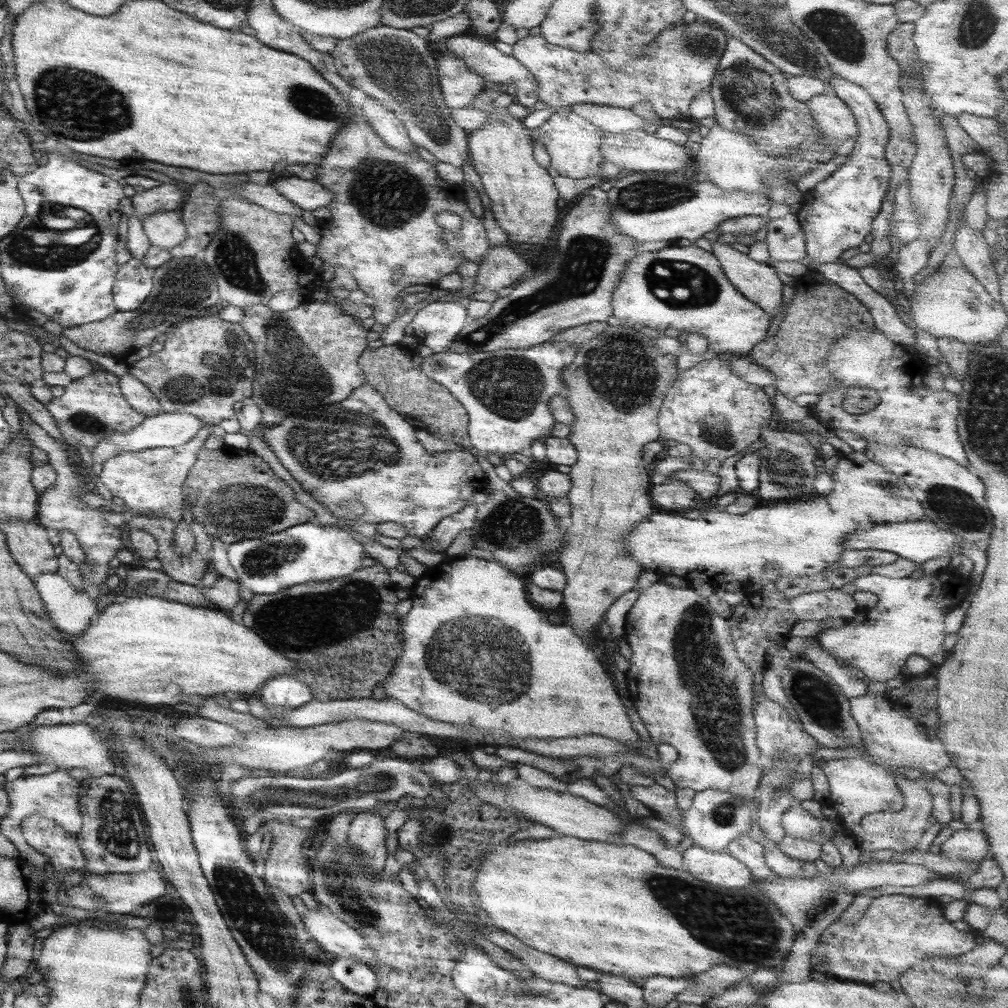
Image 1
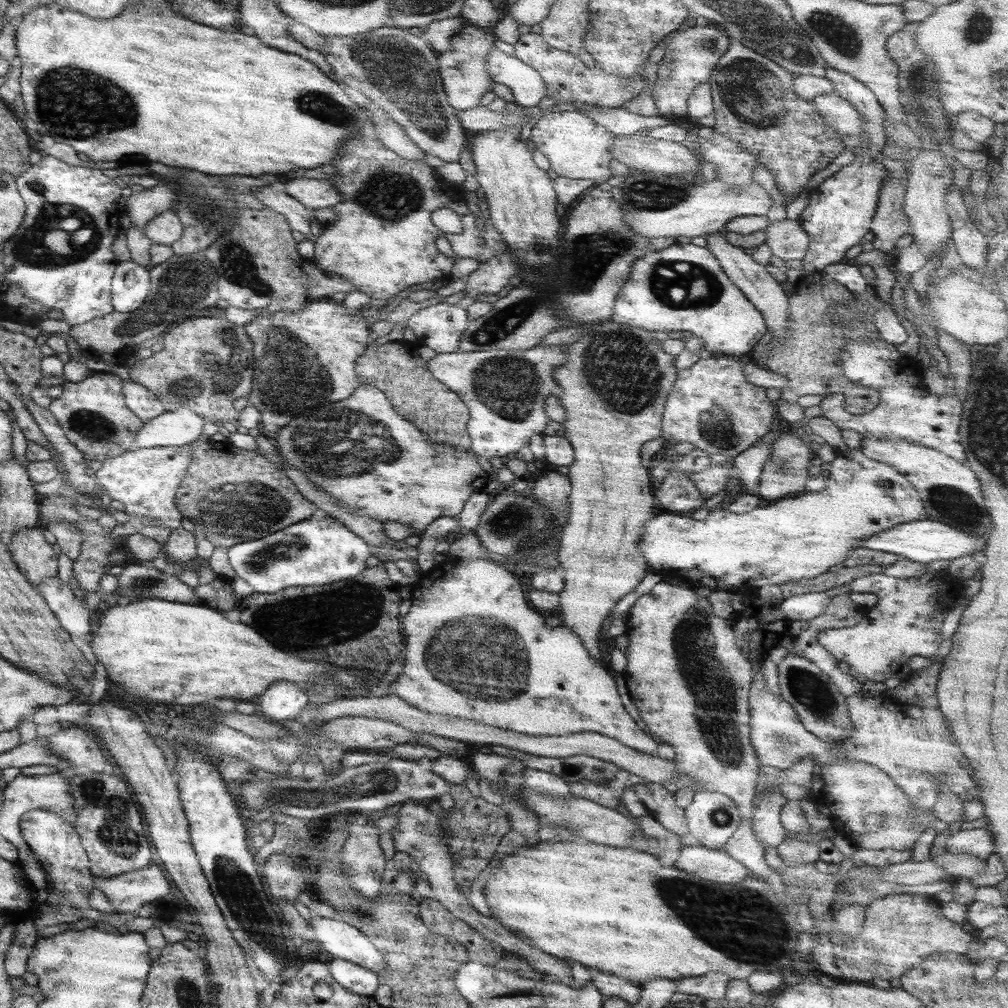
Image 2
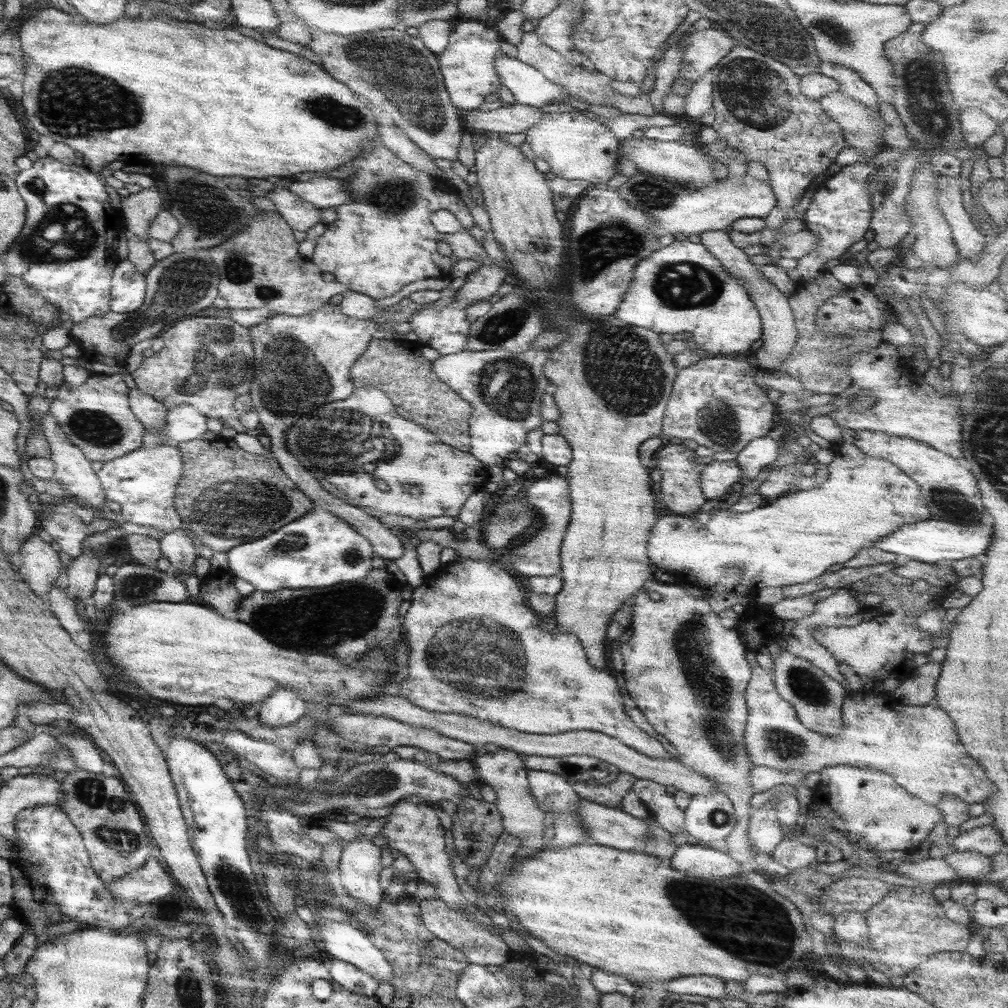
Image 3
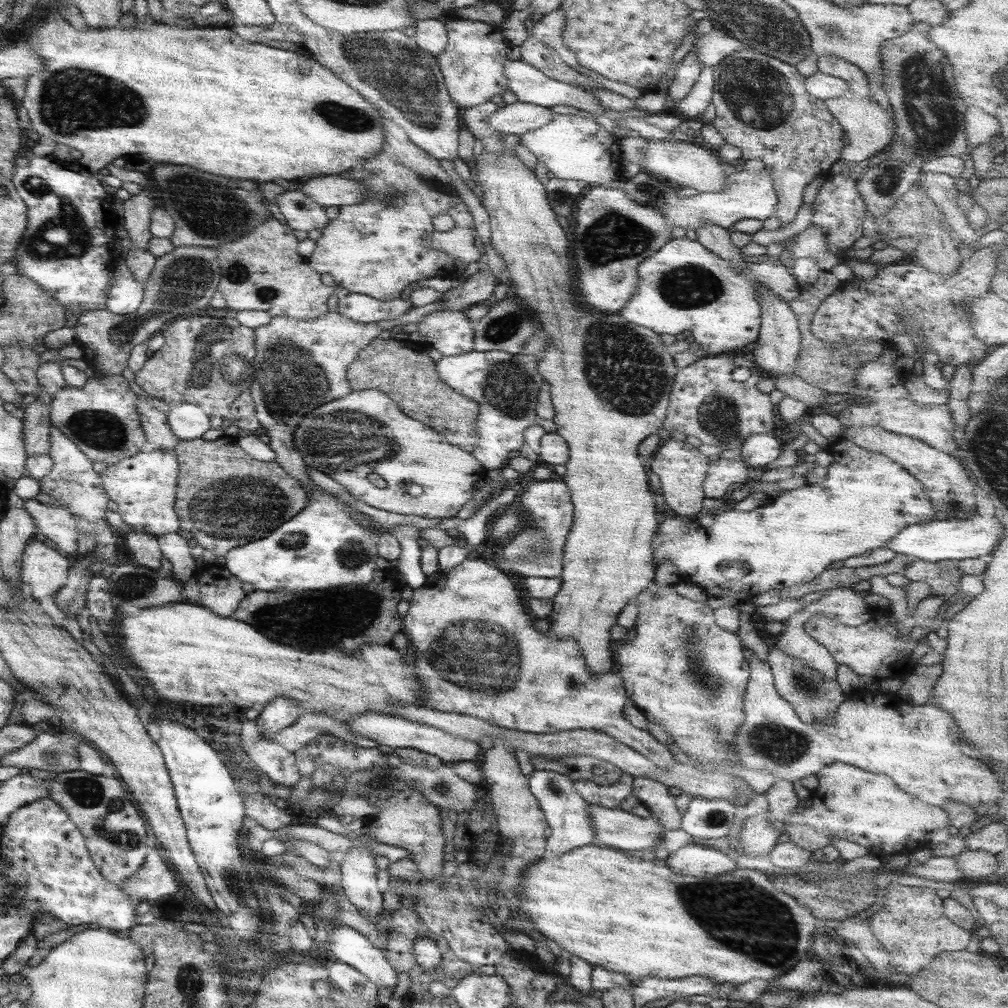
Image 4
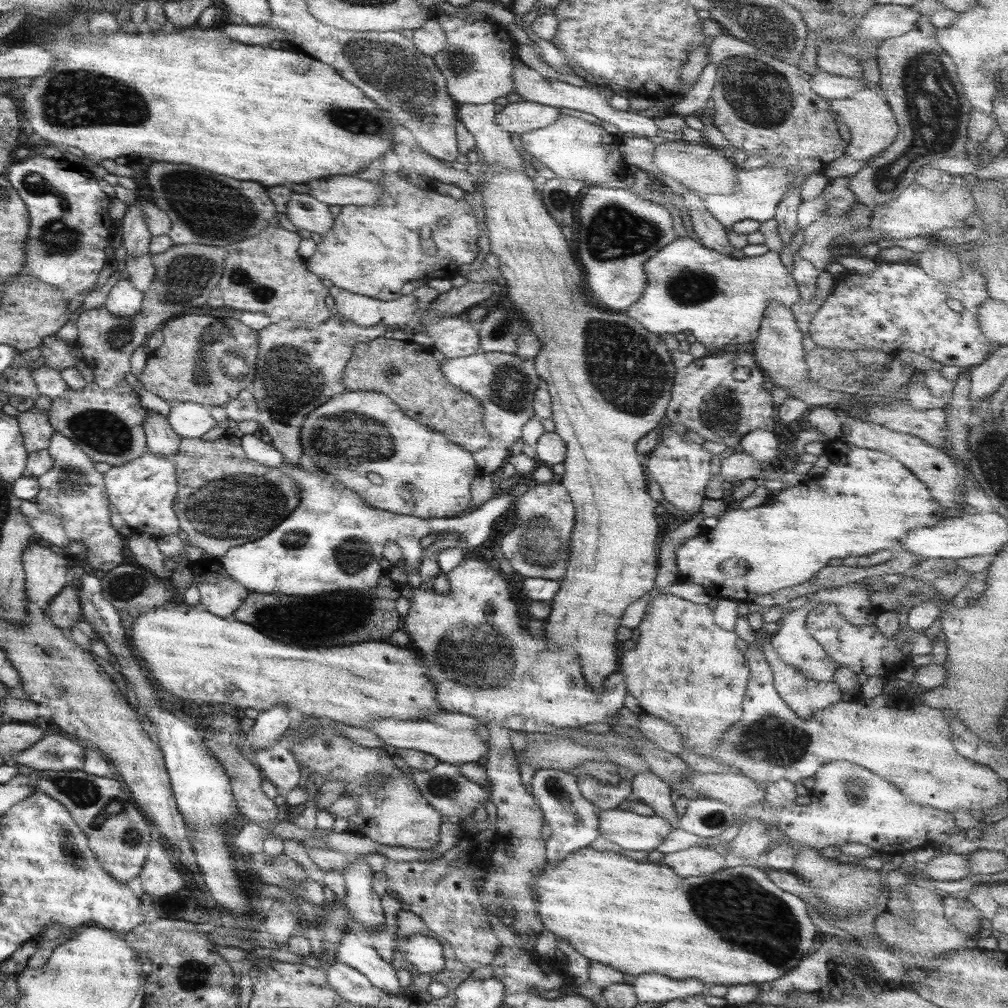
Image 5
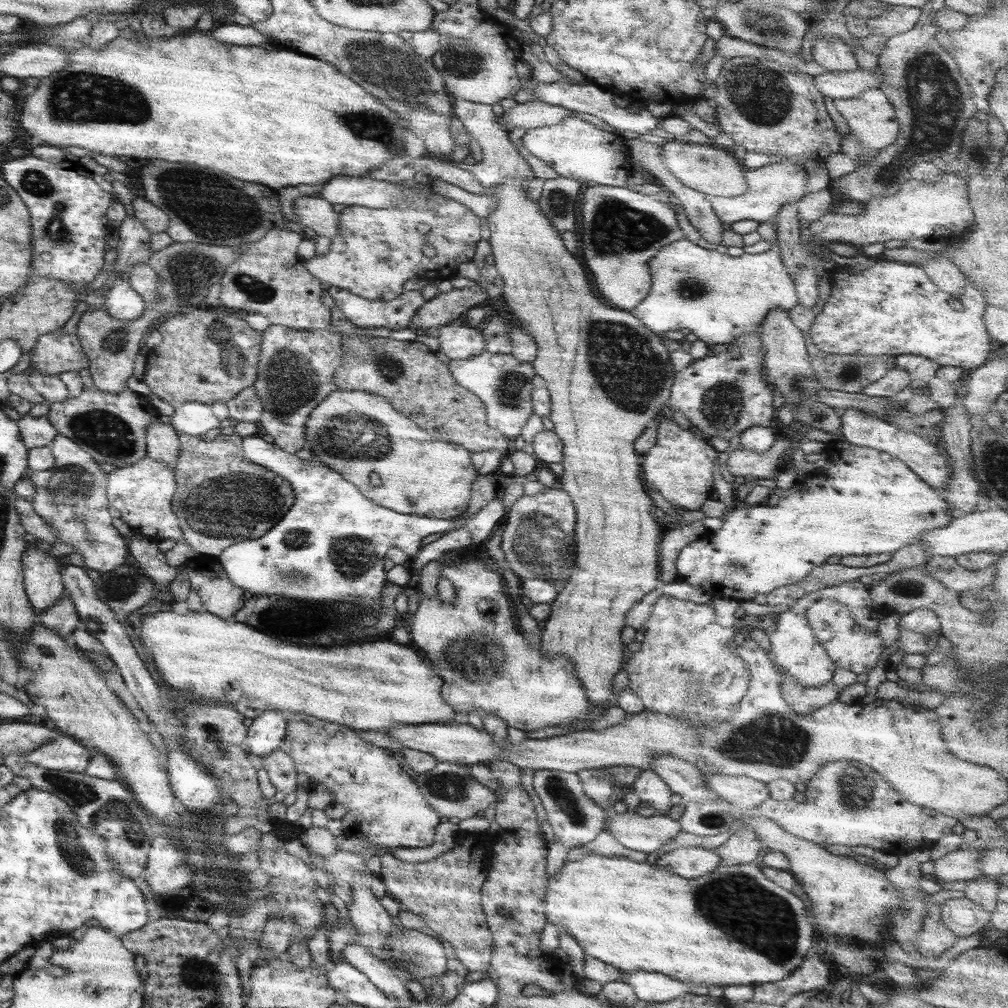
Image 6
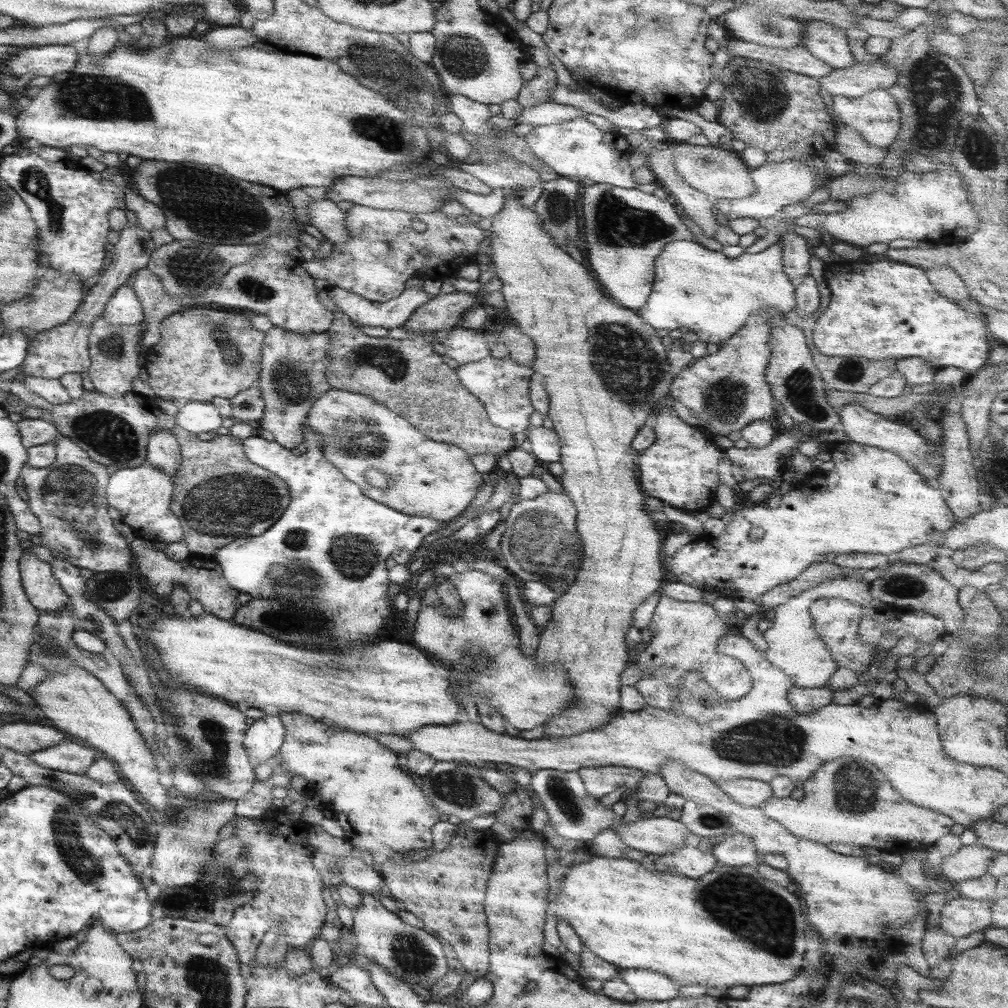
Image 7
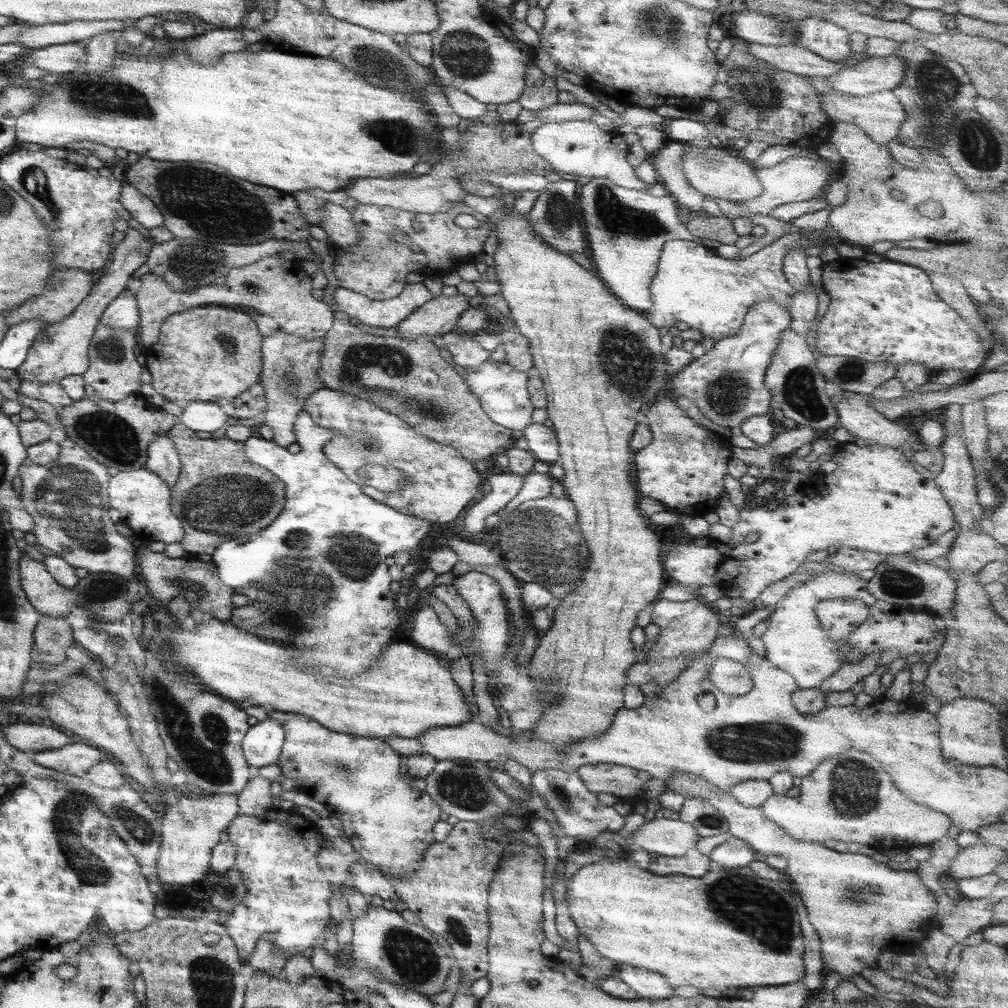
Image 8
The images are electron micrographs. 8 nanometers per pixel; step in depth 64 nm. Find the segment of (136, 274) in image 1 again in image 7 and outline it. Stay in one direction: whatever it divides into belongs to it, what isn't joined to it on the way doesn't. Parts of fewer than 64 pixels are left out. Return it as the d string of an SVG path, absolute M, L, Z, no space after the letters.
M130 283L117 288L101 316L112 324L130 325L143 322L143 308Z

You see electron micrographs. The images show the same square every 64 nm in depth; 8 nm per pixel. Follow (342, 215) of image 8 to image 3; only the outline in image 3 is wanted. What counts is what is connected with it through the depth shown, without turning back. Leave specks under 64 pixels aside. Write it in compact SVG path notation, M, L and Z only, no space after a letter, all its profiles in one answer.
M288 188L273 190L266 198L275 204L276 210L293 230L307 232L322 223L321 210L301 199Z

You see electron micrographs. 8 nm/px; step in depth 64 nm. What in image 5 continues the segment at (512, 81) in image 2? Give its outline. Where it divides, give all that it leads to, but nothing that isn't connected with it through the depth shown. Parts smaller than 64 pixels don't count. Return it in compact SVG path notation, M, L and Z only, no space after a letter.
M519 64L521 67L513 68L512 80L514 88L524 101L535 102L554 108L568 108L568 110L577 110L578 112L584 112L591 114L601 121L612 124L622 133L632 133L636 137L650 138L650 136L656 136L660 133L660 130L654 124L653 118L642 116L642 114L636 114L636 112L614 110L610 104L608 104L609 96L613 95L613 91L610 87L604 85L593 84L591 86L575 86L566 82L557 81L557 79L544 78L539 72L536 72L531 67Z

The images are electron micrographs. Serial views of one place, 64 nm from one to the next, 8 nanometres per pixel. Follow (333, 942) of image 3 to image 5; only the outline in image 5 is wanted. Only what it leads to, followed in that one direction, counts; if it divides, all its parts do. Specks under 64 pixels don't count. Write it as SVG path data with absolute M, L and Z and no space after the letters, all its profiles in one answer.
M356 931L346 933L341 939L336 949L336 960L366 976L368 981L390 996L405 995L404 992L400 992L395 969L384 961L373 947L366 946L358 938Z

